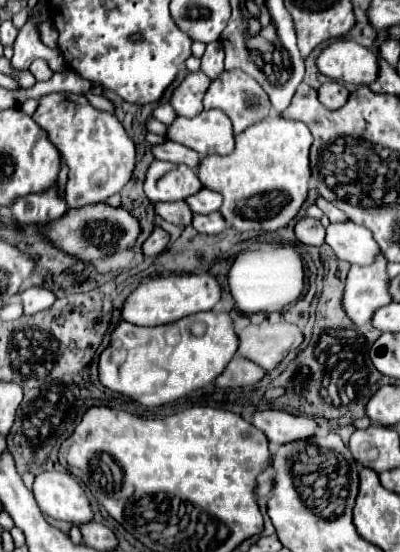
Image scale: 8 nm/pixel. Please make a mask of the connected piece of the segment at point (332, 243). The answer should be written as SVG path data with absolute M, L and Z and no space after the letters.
M336 222L326 228L326 244L334 254L350 264L372 264L374 256L380 252L370 230L354 222Z

